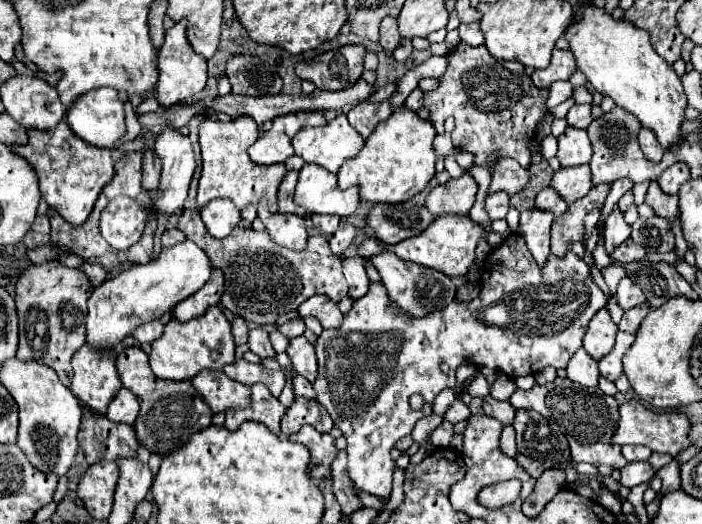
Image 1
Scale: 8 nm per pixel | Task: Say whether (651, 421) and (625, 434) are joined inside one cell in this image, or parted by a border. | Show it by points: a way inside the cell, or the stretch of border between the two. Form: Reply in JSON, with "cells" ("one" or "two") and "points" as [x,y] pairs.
{"cells":"one","points":[[638,425]]}

